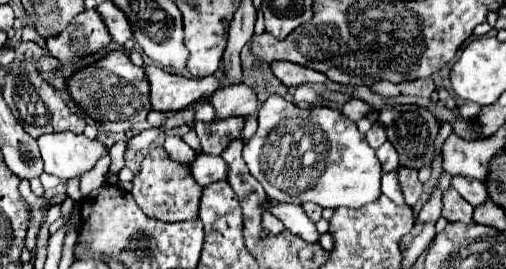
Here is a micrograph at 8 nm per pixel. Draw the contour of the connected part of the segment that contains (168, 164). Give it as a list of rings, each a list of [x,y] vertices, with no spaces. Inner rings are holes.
[[[154,148],[146,154],[142,160],[140,172],[134,176],[134,200],[142,208],[142,212],[154,220],[160,222],[182,222],[182,220],[194,220],[198,218],[198,206],[202,196],[202,186],[194,182],[194,178],[188,174],[188,170],[170,160],[164,148]]]

